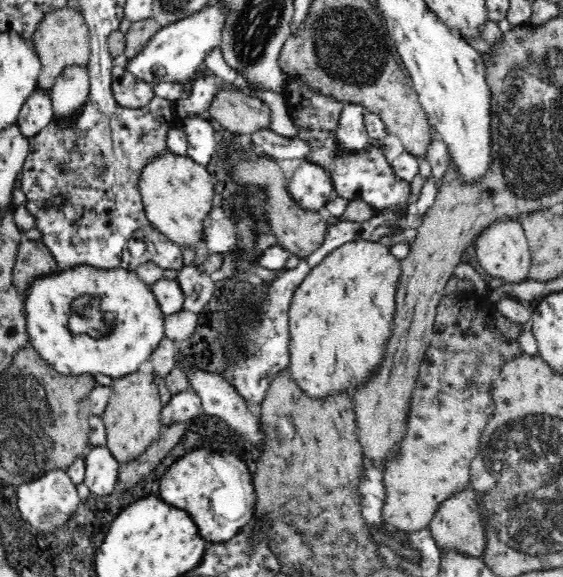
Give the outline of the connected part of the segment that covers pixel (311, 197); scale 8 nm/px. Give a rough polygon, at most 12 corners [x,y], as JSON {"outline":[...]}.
{"outline":[[304,159],[288,179],[290,197],[318,211],[335,194],[329,171]]}

